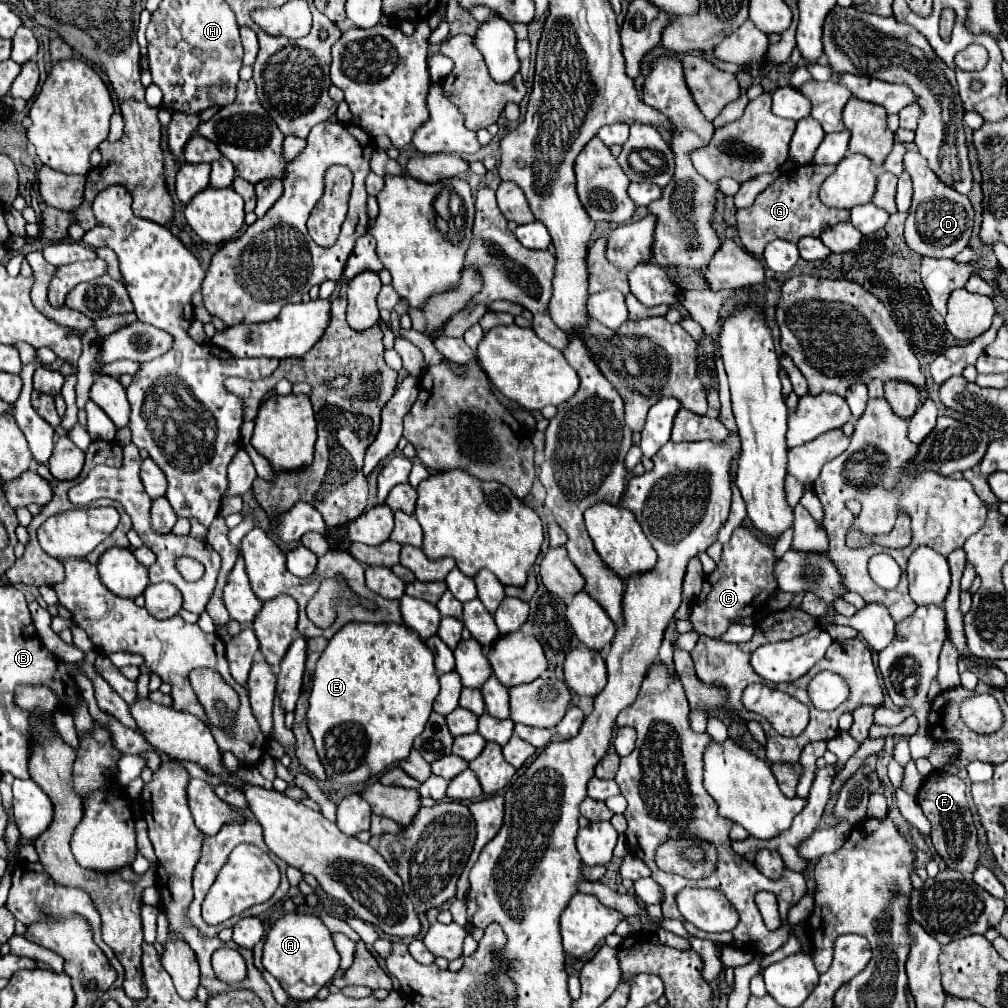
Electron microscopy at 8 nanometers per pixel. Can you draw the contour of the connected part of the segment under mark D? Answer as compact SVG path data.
M908 151L903 158L904 169L911 174L913 184L913 204L909 208L909 216L905 222L905 242L907 246L921 254L931 258L953 258L965 246L971 238L971 228L975 220L973 206L965 194L957 194L957 190L941 184L937 174L929 170L929 164L917 151Z

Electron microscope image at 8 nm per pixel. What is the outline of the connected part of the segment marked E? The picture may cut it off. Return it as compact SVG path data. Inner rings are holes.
M349 622L345 624L327 644L327 648L323 650L321 658L317 660L315 666L315 676L313 676L313 688L309 694L309 710L307 710L307 726L309 726L309 734L315 742L317 754L321 758L321 764L325 766L325 772L331 776L331 780L339 782L339 784L363 784L369 780L369 776L383 772L385 768L389 768L395 762L401 762L403 758L409 756L409 750L413 746L413 740L423 732L429 714L431 714L431 704L435 700L435 696L439 694L439 676L437 670L433 666L433 652L427 650L425 642L405 624L371 624L371 622Z

